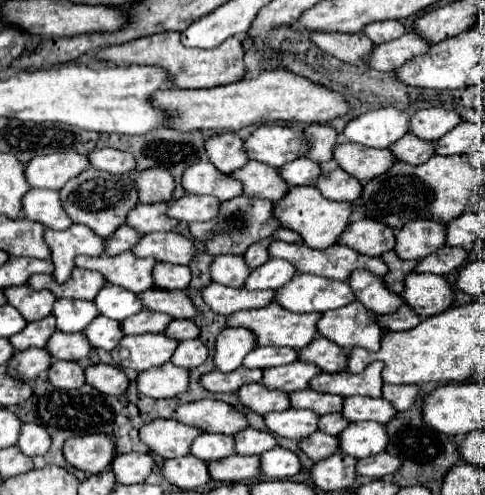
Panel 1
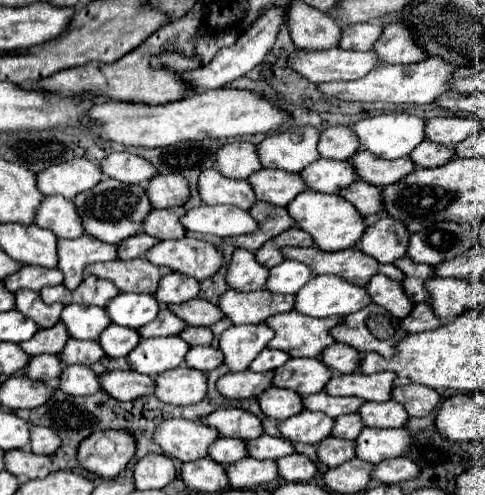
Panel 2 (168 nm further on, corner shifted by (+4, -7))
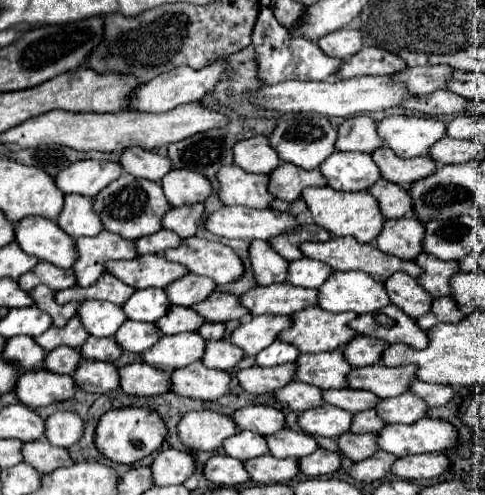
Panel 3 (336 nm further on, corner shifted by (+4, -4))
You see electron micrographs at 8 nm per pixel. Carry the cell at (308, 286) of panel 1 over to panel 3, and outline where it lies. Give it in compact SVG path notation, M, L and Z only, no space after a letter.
M336 271L318 287L318 307L330 313L374 313L388 303L384 285L362 271Z

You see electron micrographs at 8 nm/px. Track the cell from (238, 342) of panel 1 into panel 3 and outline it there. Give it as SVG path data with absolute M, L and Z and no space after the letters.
M260 315L260 317L252 317L250 321L238 325L232 335L230 341L236 347L242 347L246 357L254 357L258 355L264 347L268 347L280 331L290 327L290 317L282 317L282 315Z

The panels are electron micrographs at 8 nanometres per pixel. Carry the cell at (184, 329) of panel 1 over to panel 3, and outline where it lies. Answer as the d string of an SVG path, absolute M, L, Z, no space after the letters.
M204 323L198 329L198 335L204 341L212 341L212 339L220 339L224 335L224 323Z

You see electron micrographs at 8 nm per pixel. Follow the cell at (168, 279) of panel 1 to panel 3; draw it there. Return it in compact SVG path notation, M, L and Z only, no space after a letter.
M188 273L186 277L180 277L178 281L174 281L174 285L166 287L166 297L170 297L170 303L180 301L180 303L172 303L172 305L190 307L194 303L204 301L214 291L214 287L216 287L216 283L212 279Z

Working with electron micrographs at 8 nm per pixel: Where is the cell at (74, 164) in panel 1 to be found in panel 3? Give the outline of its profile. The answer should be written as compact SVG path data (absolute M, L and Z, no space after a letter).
M84 159L76 161L74 165L68 165L62 169L62 173L56 175L56 187L62 193L82 193L92 197L102 191L110 181L118 179L122 175L122 167L112 161L94 161L94 159Z

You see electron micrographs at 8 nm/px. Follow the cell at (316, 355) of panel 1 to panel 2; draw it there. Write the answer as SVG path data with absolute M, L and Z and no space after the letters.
M332 344L322 352L322 362L328 364L338 374L352 374L360 370L362 364L362 354L356 348L350 348L348 344Z

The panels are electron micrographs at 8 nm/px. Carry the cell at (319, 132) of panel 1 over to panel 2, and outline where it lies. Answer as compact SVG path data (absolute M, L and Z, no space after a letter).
M332 126L326 128L318 142L318 152L324 158L334 160L350 160L360 148L360 142L352 130L352 126Z

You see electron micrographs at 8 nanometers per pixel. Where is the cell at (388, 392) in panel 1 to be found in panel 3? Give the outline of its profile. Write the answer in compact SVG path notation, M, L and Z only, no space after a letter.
M414 381L410 385L410 391L426 401L428 407L440 407L446 405L454 397L454 389L450 385L434 385L434 383L424 383L424 381Z

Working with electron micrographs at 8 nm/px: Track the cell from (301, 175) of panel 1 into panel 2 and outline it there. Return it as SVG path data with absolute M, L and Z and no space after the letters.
M318 158L314 164L310 164L310 168L306 168L306 172L302 172L302 178L312 190L338 194L342 188L356 182L358 174L350 160Z

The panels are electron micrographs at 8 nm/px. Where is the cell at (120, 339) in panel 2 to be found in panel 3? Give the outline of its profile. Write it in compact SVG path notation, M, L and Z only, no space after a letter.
M124 321L118 333L114 335L118 345L130 353L142 353L152 347L160 339L160 331L154 323L138 323L138 321Z

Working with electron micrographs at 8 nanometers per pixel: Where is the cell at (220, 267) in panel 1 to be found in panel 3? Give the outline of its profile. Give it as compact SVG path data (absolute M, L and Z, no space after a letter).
M250 241L248 259L258 285L272 285L286 281L288 261L270 249L266 241Z

